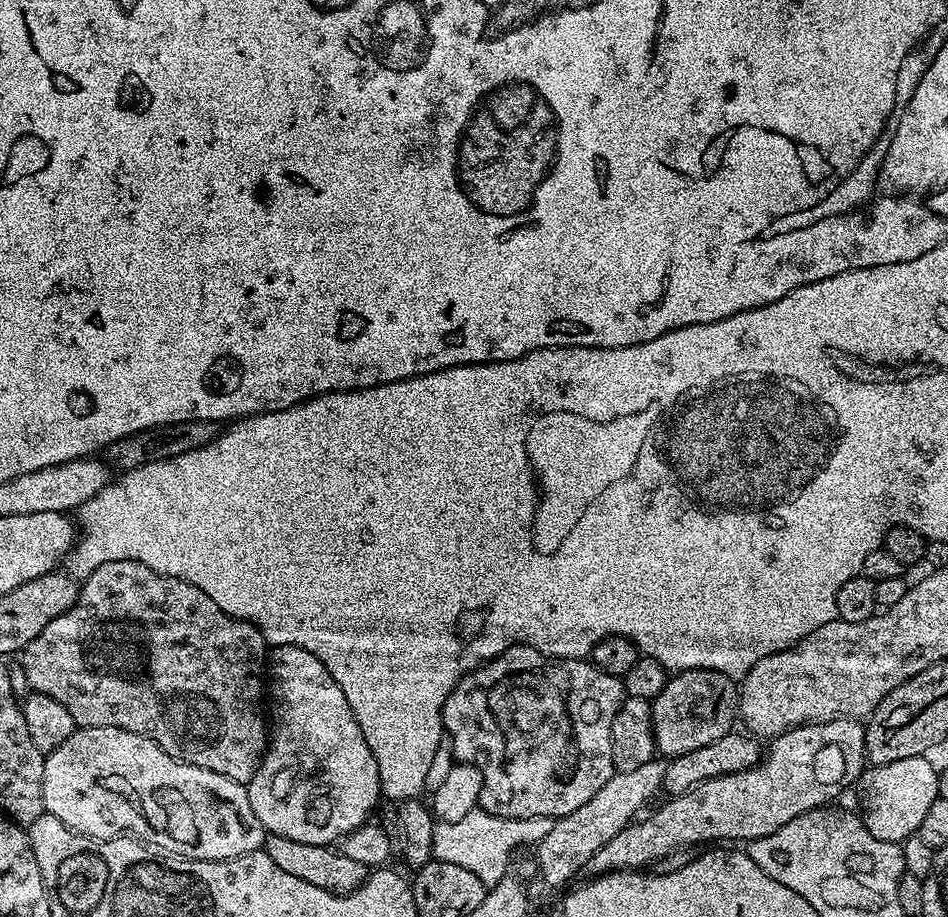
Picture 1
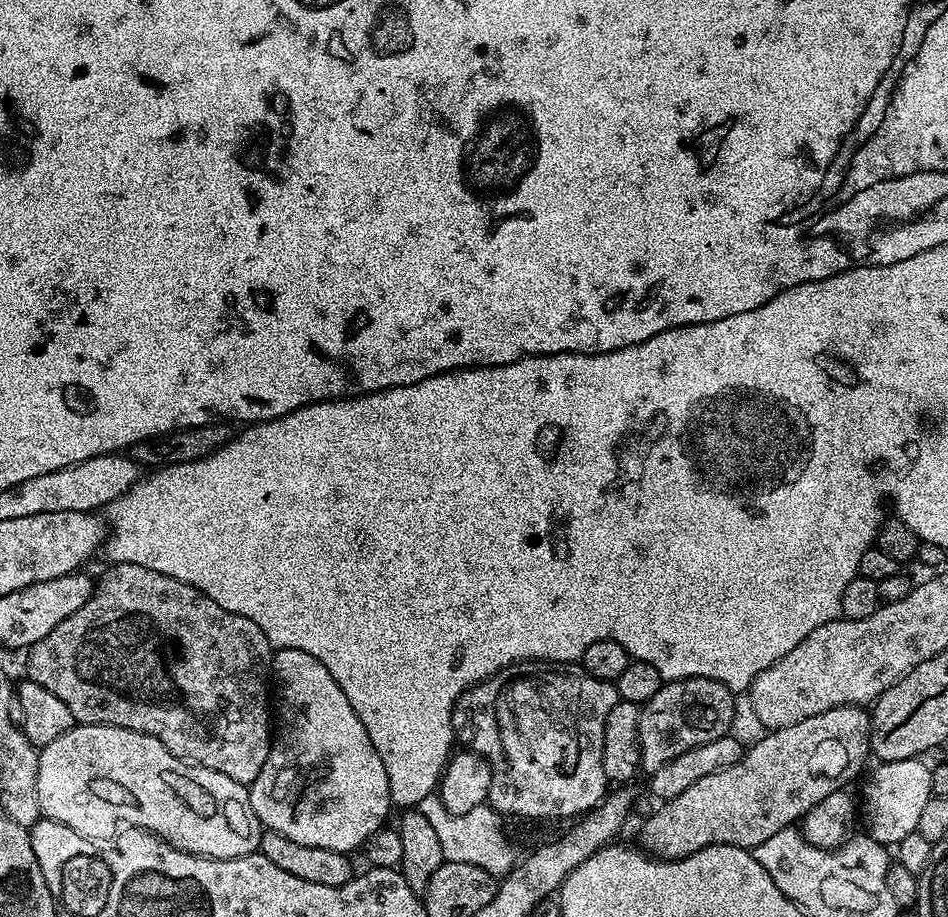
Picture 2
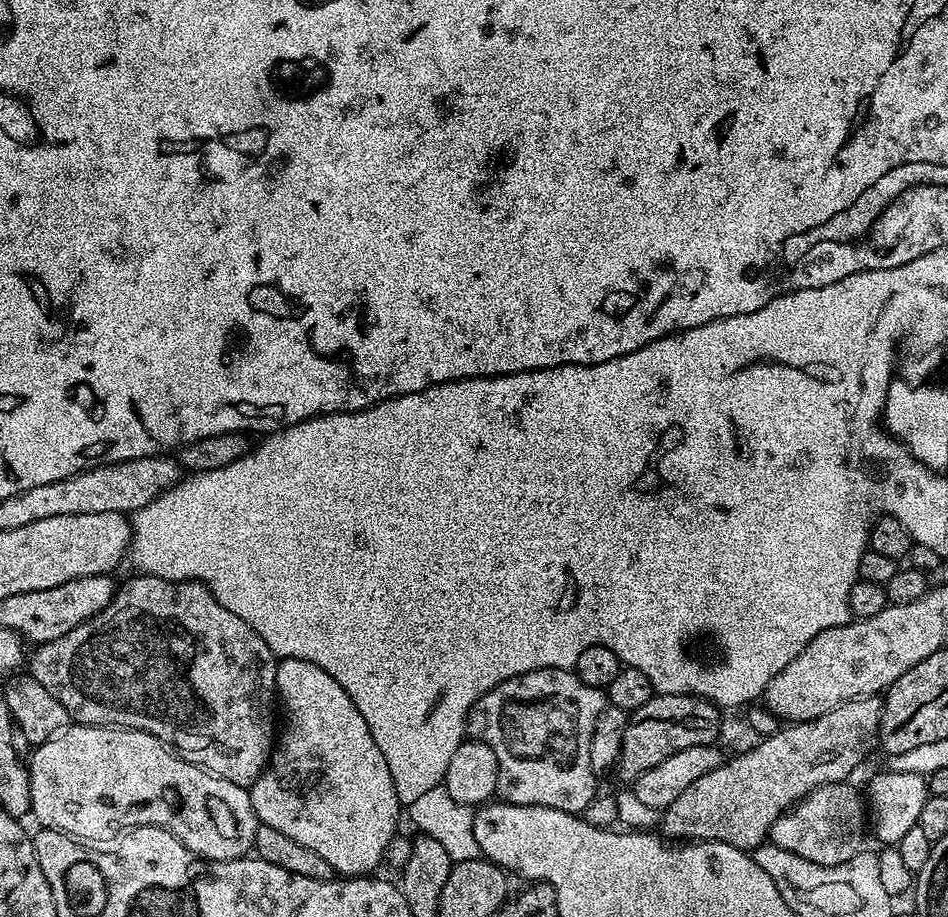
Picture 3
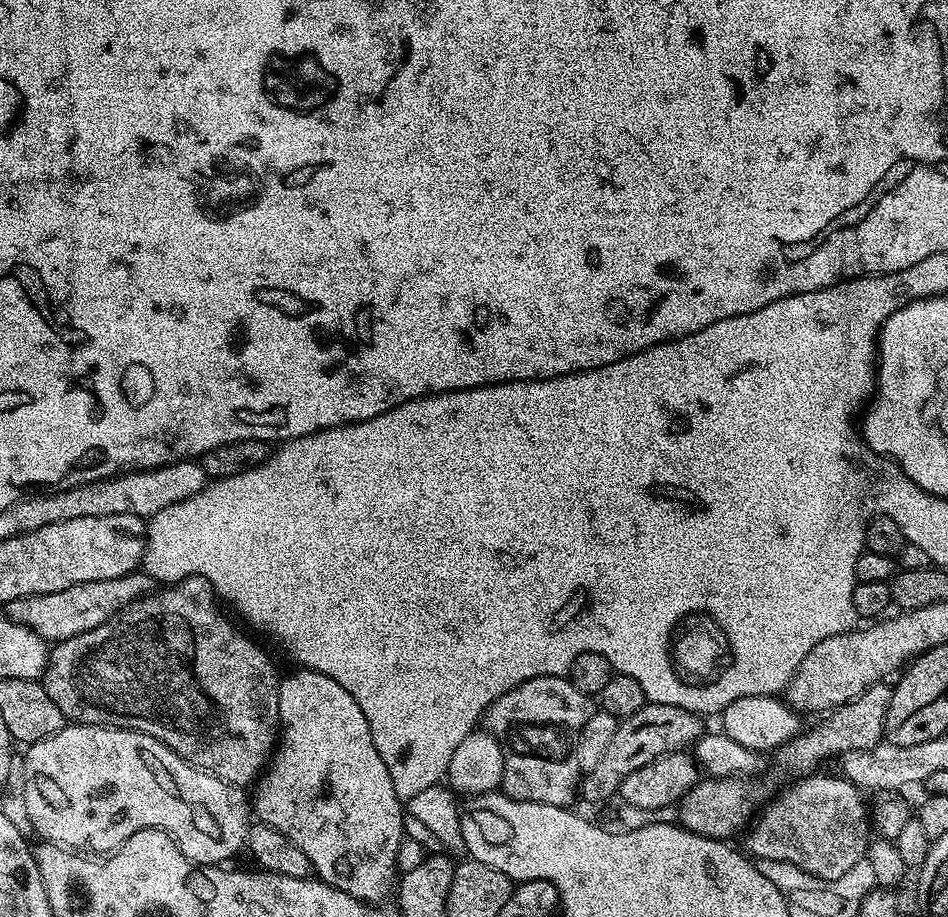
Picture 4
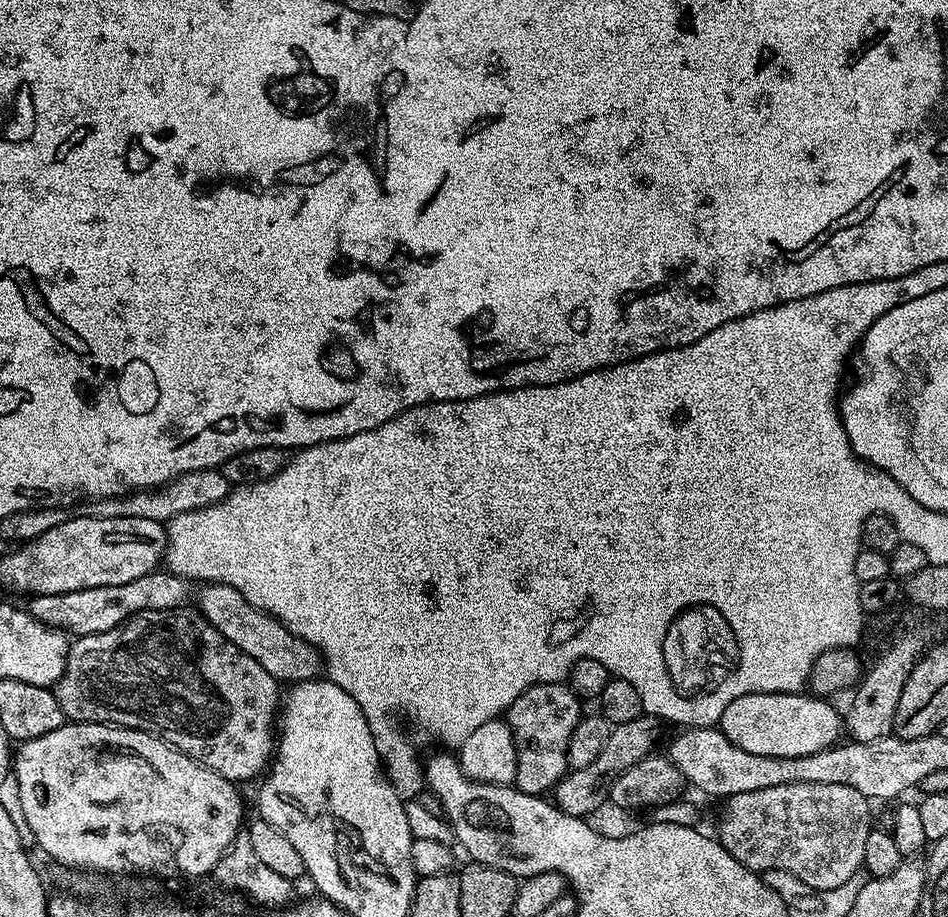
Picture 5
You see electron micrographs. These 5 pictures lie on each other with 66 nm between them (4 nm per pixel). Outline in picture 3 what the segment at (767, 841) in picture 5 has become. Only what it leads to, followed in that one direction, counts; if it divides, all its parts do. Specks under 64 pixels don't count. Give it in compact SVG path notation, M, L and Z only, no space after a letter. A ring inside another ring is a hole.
M848 782L827 784L799 800L774 822L771 843L818 866L838 866L857 856L862 850L864 828L866 832L866 804L861 793L859 796L850 785Z

